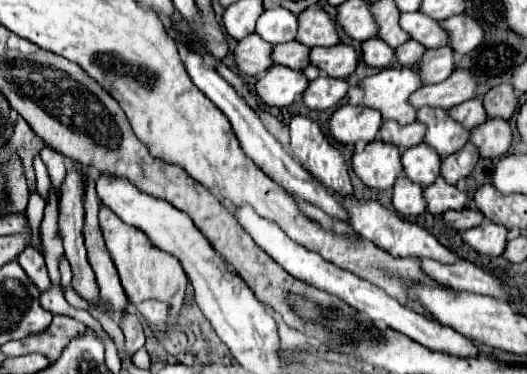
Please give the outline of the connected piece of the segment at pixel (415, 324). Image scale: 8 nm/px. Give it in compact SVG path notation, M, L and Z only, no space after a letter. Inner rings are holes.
M236 206L232 208L234 216L238 218L238 222L242 224L242 228L254 238L254 242L268 254L272 256L288 274L292 274L294 278L306 282L306 284L312 284L316 288L322 288L338 298L342 298L348 306L352 306L354 310L358 310L360 314L364 314L366 318L370 318L378 328L390 328L390 330L396 330L408 338L412 338L414 342L420 342L422 346L434 350L434 352L446 352L446 354L452 354L452 356L460 356L460 358L468 358L468 356L478 356L480 354L480 348L476 346L474 340L462 336L460 332L456 332L454 328L450 326L444 326L444 324L438 324L434 320L428 320L424 318L422 314L402 306L396 298L388 296L382 288L346 272L346 270L340 270L338 266L334 266L332 262L326 262L324 258L320 258L318 254L306 250L304 246L296 244L294 240L290 240L278 226L274 226L274 222L266 220L266 218L260 218L258 214L254 214L254 210L250 210L250 206Z

